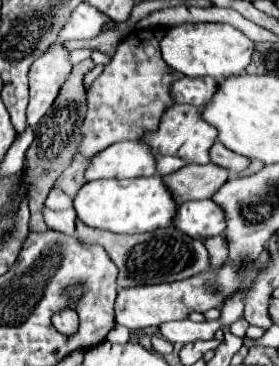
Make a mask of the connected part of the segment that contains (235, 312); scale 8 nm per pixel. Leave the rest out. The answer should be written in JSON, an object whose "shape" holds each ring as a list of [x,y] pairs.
{"shape":[[[240,295],[238,297],[230,297],[230,301],[224,303],[224,313],[222,313],[222,317],[226,319],[224,323],[226,325],[232,325],[234,321],[238,321],[242,317],[242,309],[244,309],[242,297]]]}

